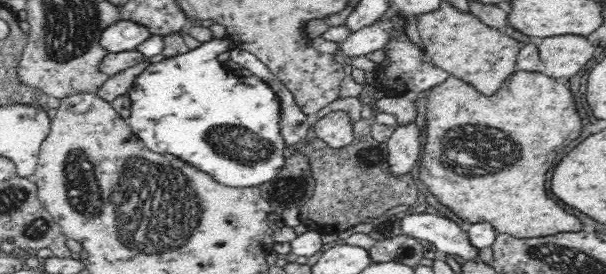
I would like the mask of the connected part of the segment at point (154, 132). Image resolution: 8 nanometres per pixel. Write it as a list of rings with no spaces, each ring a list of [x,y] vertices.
[[[227,36],[213,38],[211,41],[202,42],[199,47],[177,56],[177,75],[185,75],[189,83],[185,83],[183,79],[181,79],[181,83],[167,83],[167,58],[158,63],[148,64],[148,66],[133,79],[131,89],[127,91],[131,100],[131,109],[130,116],[126,120],[133,133],[145,141],[147,149],[151,149],[151,151],[155,151],[155,153],[175,155],[175,157],[179,157],[179,159],[191,163],[193,168],[211,173],[211,176],[219,181],[219,184],[233,187],[258,187],[261,183],[264,183],[264,181],[274,179],[285,163],[285,154],[283,154],[283,151],[285,151],[286,145],[285,140],[281,137],[281,130],[279,130],[279,98],[277,98],[277,94],[258,76],[241,77],[241,79],[239,79],[239,75],[228,71],[224,63],[217,60],[217,55],[223,53],[223,51],[229,51],[229,49],[231,49],[230,46],[232,45],[233,47],[233,44],[235,43]]]

